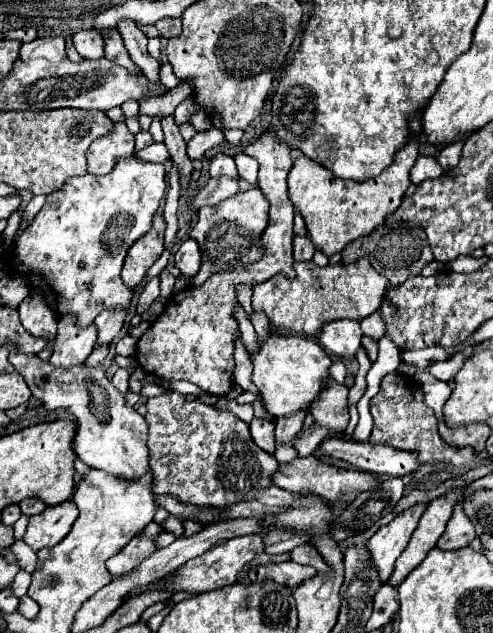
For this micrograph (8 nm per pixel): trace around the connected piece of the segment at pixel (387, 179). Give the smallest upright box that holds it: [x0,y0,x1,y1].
[288,120,420,256]

